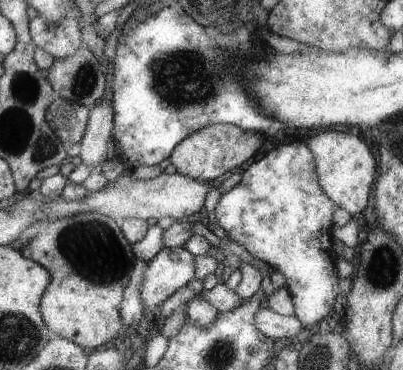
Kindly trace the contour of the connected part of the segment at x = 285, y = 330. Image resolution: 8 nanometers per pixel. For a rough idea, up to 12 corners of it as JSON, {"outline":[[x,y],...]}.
{"outline":[[267,305],[256,325],[275,340],[295,338],[307,328],[296,314]]}

